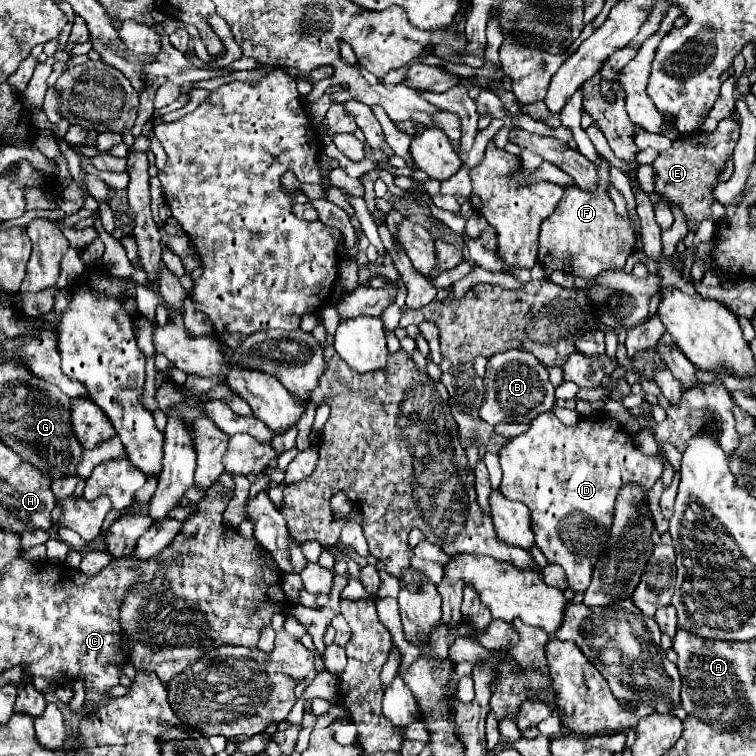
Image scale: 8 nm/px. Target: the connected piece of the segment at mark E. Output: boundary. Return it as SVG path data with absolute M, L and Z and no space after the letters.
M723 119L713 133L695 131L693 135L681 135L673 141L673 147L663 151L653 167L657 171L655 177L655 191L659 195L667 195L669 203L677 203L691 225L699 225L705 217L711 217L711 203L715 183L719 179L719 169L725 167L727 157L733 155L733 147L739 139L739 125L733 119Z

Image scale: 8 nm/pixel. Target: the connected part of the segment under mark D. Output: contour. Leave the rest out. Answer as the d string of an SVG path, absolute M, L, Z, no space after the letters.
M551 411L531 421L527 433L513 437L501 451L501 493L521 501L531 511L535 543L549 563L565 569L569 589L585 591L593 563L601 553L613 521L615 497L621 485L635 481L649 489L663 471L659 455L643 455L623 425L601 413L581 417L579 423L563 425Z

